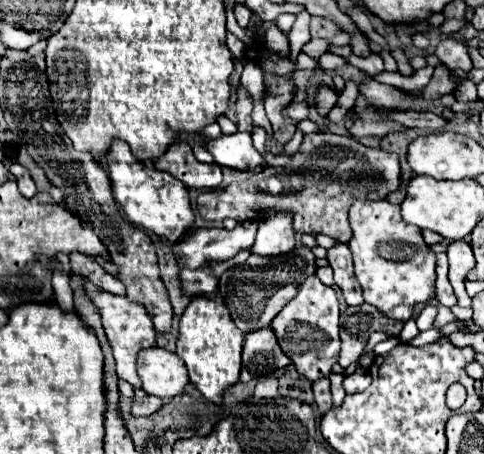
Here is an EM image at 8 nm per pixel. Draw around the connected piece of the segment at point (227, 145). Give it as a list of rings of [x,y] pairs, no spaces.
[[[190,132],[186,134],[186,138],[200,142],[214,156],[216,164],[238,170],[252,170],[264,164],[264,156],[252,146],[248,132],[222,134],[220,138],[208,138],[202,132]]]

